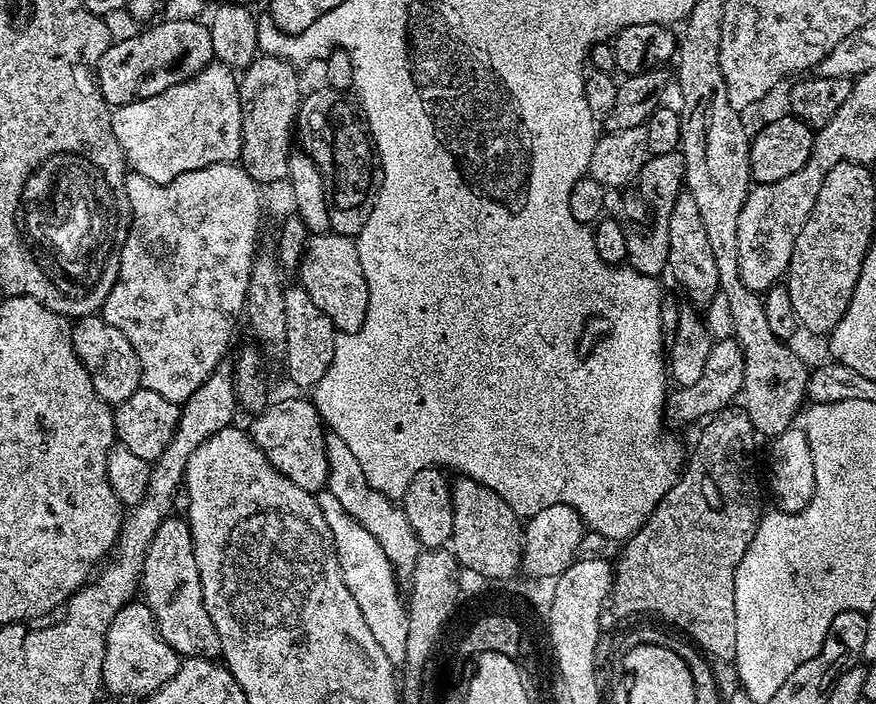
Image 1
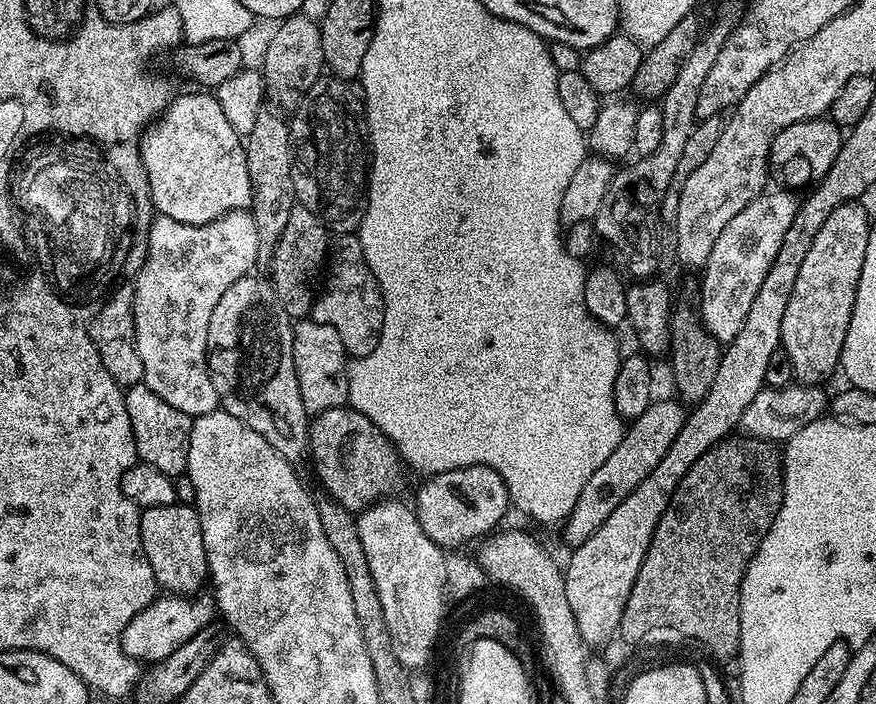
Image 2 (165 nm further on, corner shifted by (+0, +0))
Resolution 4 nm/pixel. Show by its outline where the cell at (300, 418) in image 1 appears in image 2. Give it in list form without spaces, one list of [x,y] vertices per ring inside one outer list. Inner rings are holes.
[[[351,406],[331,408],[311,417],[307,455],[310,460],[312,456],[312,468],[321,486],[328,491],[325,493],[353,514],[369,503],[368,496],[380,498],[391,493],[388,491],[396,480],[396,468],[392,465],[394,456],[388,441],[370,418]]]

